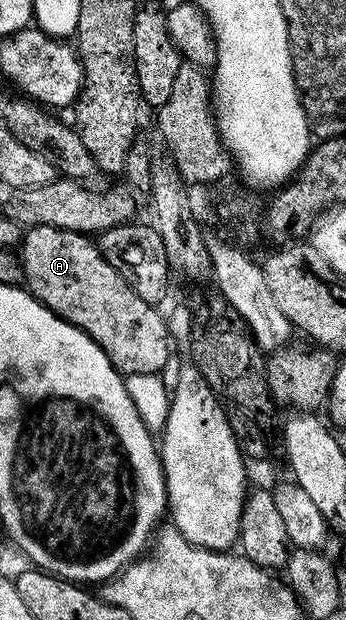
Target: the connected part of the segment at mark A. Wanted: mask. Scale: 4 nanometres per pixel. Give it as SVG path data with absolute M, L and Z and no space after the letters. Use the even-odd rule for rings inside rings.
M31 225L25 230L20 242L20 256L24 275L25 288L38 302L51 309L56 316L68 324L76 326L84 335L88 335L108 355L112 367L123 375L152 375L161 374L162 368L170 361L170 330L167 318L158 314L159 310L153 305L144 303L132 287L118 274L116 267L104 259L97 244L87 234L68 231L60 227L47 225Z

